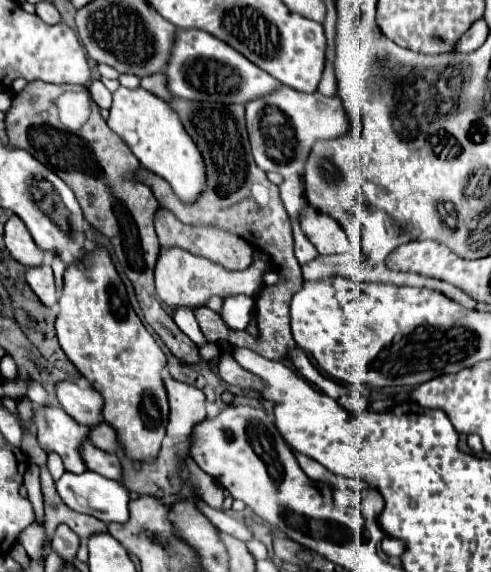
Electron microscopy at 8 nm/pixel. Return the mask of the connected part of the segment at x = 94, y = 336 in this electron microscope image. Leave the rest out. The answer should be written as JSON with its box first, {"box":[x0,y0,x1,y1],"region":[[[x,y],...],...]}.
{"box":[55,249,169,463],"region":[[[95,249],[89,261],[89,267],[83,261],[65,271],[61,313],[55,323],[59,345],[91,387],[103,395],[103,419],[115,429],[125,455],[137,463],[151,461],[159,453],[169,415],[161,379],[167,359],[127,301],[125,285],[109,253]]]}

